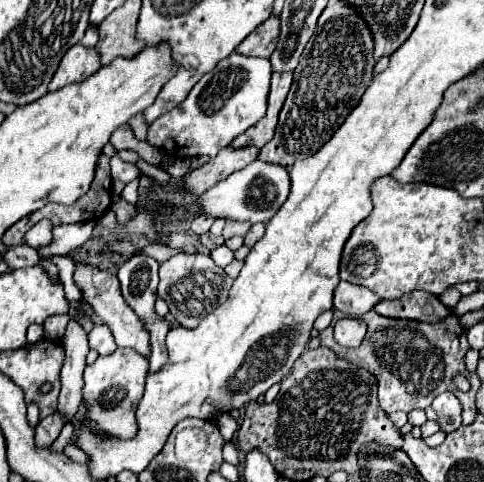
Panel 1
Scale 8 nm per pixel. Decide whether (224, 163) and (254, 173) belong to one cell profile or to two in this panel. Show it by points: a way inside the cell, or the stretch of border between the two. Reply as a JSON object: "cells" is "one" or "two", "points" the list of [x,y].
{"cells":"two","points":[[200,196],[209,188],[213,188],[215,184],[221,182],[221,180],[228,178],[233,172],[246,168],[258,159]]}

